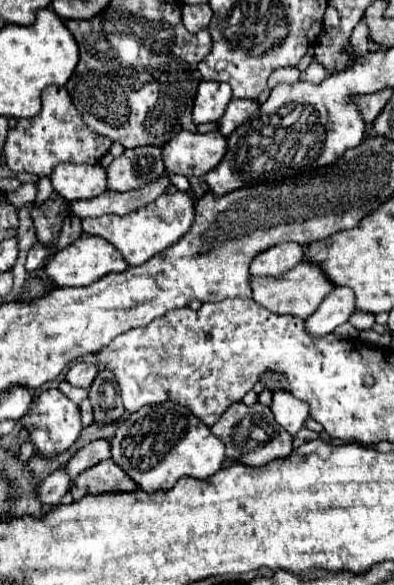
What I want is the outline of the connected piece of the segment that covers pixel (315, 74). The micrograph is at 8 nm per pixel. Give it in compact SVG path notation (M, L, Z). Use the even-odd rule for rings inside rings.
M313 58L313 62L309 64L309 68L301 74L301 80L307 80L307 82L313 82L313 84L317 84L317 82L323 82L327 76L331 76L331 74L335 74L335 72L331 72L331 70L327 70L327 68L323 68L323 66L319 66L319 62Z

